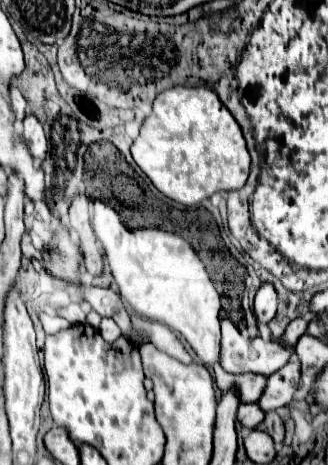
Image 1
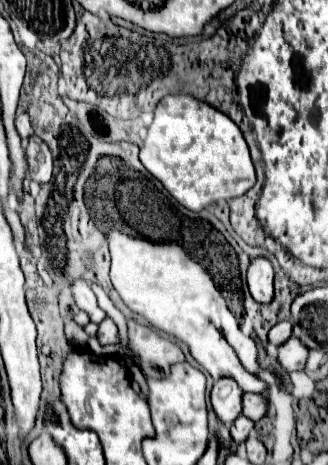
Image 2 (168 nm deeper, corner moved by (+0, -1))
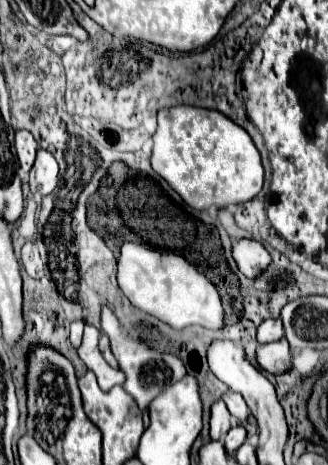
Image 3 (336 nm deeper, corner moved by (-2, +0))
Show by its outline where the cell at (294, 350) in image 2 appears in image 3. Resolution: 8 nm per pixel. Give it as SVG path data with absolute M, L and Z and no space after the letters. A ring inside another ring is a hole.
M286 339L258 347L258 365L268 373L286 373L292 367L292 351Z

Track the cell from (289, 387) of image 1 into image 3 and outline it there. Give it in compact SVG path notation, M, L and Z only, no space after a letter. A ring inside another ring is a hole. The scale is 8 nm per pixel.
M224 393L224 397L222 397L224 401L226 401L226 405L228 405L228 411L232 413L232 417L236 419L236 421L240 421L240 423L246 423L248 421L248 415L250 415L250 409L248 409L248 405L246 405L246 401L242 399L242 395L238 395L238 393Z

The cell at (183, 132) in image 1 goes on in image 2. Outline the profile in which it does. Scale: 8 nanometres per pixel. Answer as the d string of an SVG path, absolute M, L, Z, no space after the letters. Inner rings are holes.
M166 96L156 106L156 118L148 128L144 138L144 148L140 150L140 162L144 168L158 178L164 188L188 210L200 212L202 208L216 204L220 200L230 200L246 194L256 184L254 164L250 160L248 144L240 128L220 110L192 98L192 96Z

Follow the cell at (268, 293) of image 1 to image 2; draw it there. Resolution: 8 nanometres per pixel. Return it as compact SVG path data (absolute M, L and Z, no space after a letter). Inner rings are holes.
M264 256L252 258L248 272L246 272L246 282L250 288L250 294L258 302L268 302L274 296L274 268L272 262Z

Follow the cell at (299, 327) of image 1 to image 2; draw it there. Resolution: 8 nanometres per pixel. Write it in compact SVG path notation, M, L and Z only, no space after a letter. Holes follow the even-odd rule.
M278 322L270 328L268 332L268 342L274 346L280 346L282 340L288 340L292 334L292 324L290 322Z

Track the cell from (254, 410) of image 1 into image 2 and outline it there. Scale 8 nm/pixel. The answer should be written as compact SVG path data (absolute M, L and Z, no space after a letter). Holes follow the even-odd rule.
M238 416L234 420L234 424L230 426L230 436L232 436L232 440L236 444L242 444L248 438L248 434L250 434L252 428L254 428L254 422L252 420L248 420L246 416Z

